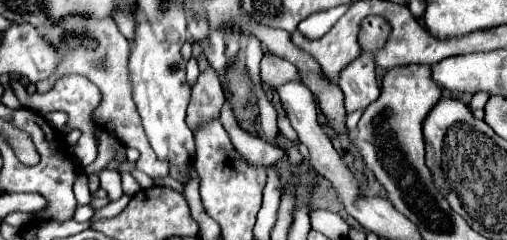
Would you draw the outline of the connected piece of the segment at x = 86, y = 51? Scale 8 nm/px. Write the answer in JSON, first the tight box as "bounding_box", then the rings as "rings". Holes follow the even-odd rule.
{"bounding_box":[36,17,168,177],"rings":[[[66,17],[58,25],[44,29],[44,35],[62,53],[64,59],[50,79],[36,83],[38,93],[50,91],[54,87],[54,83],[64,75],[74,73],[74,75],[82,75],[82,77],[90,79],[96,87],[100,87],[100,93],[102,93],[100,105],[96,107],[96,111],[92,111],[92,117],[94,117],[94,121],[98,121],[98,127],[114,131],[118,135],[118,139],[122,141],[122,145],[134,147],[140,151],[140,158],[136,162],[138,170],[144,171],[148,177],[166,177],[168,163],[160,161],[156,157],[154,149],[150,147],[146,133],[144,133],[144,127],[142,127],[142,119],[140,119],[140,115],[136,111],[136,103],[132,99],[132,83],[130,83],[130,73],[128,73],[130,45],[126,45],[126,37],[118,31],[116,23],[112,19],[104,19],[102,23],[98,23],[96,19]],[[98,61],[106,63],[104,71],[98,69]]]}

